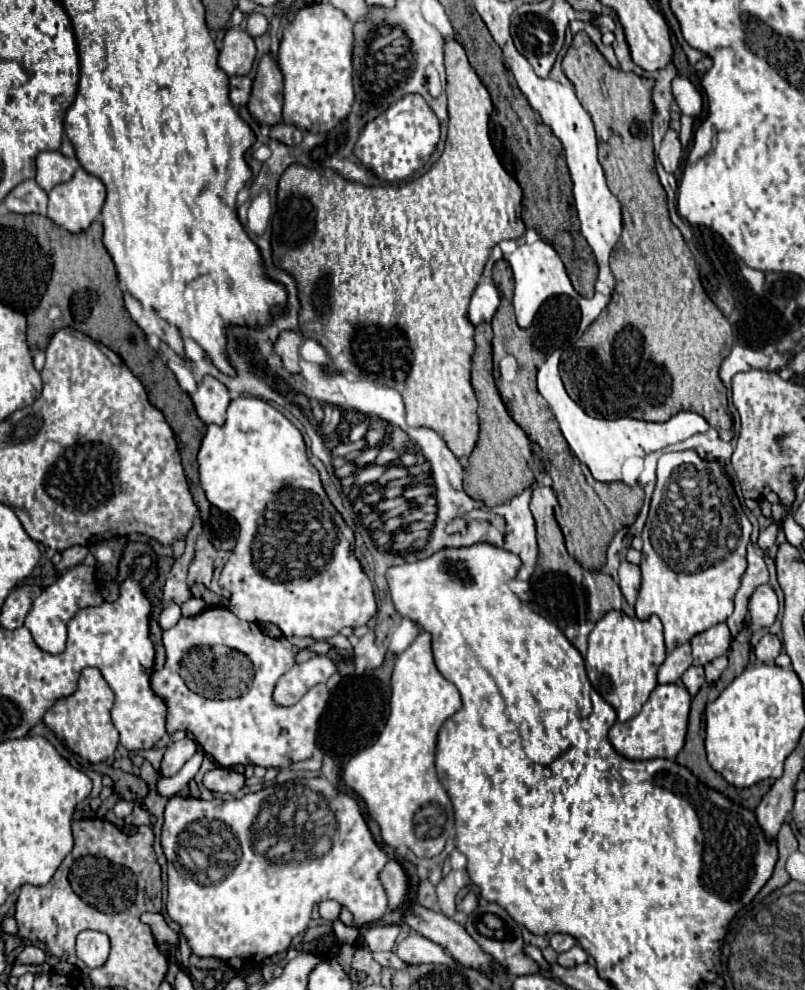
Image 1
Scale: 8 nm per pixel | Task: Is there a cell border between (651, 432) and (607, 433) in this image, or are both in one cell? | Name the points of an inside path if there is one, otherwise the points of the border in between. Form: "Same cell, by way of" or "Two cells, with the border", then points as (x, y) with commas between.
Same cell, by way of (627, 444)

